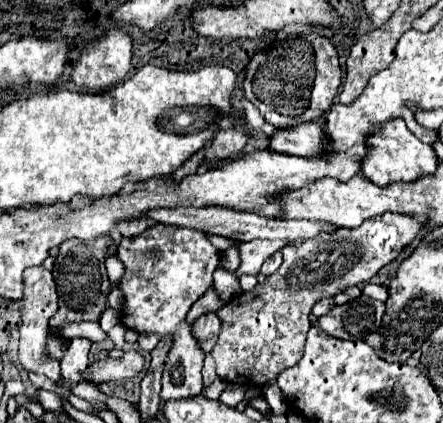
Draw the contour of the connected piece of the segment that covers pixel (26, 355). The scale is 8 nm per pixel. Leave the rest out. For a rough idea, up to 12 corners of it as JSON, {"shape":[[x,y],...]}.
{"shape":[[43,266],[23,274],[19,362],[27,372],[59,380],[49,356],[49,318],[57,286]]}

